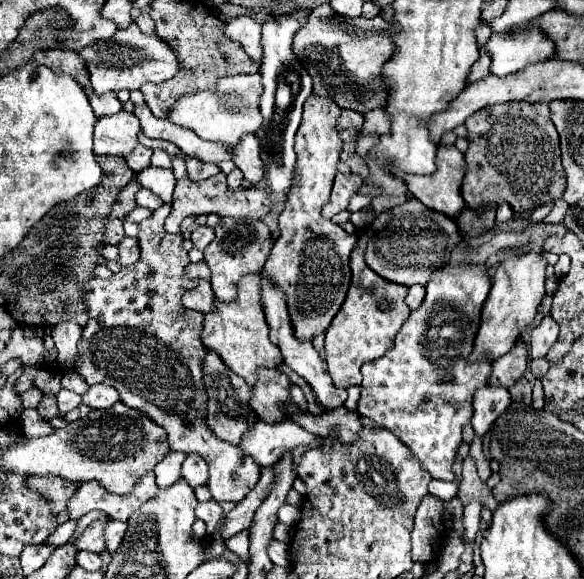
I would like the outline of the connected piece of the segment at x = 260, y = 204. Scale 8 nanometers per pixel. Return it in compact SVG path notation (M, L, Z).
M220 172L208 180L192 182L188 178L178 180L174 188L174 200L172 200L172 212L166 218L164 230L170 234L180 232L182 220L188 216L208 216L208 214L218 214L218 216L232 216L240 220L260 220L272 210L272 202L266 192L262 190L228 190L226 186L226 174Z

